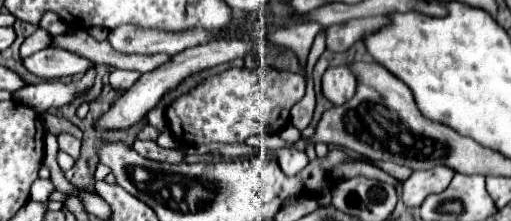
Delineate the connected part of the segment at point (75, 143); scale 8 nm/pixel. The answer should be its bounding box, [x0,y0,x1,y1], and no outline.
[58,135,80,161]

